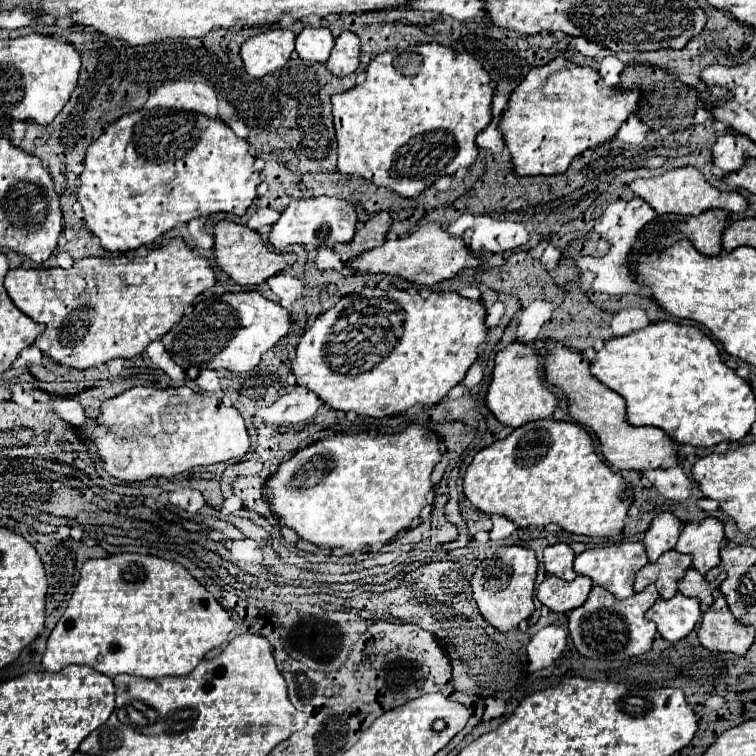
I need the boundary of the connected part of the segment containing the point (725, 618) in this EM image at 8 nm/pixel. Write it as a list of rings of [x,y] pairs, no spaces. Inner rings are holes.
[[[715,591],[713,599],[713,605],[707,609],[707,613],[703,613],[703,621],[697,633],[701,645],[719,653],[745,653],[755,641],[753,627],[741,625],[731,615],[725,597],[719,591]]]

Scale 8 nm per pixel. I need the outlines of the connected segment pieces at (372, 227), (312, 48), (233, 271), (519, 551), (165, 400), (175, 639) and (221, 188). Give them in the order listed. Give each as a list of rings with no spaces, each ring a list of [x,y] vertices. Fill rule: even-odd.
[[[379,211],[363,227],[357,229],[357,237],[351,243],[335,245],[333,251],[341,255],[341,261],[349,261],[373,247],[383,245],[389,227],[391,227],[391,215],[387,211]]]
[[[305,27],[297,35],[295,51],[301,59],[325,63],[329,59],[329,53],[333,49],[333,35],[327,27]]]
[[[219,221],[215,225],[215,261],[217,265],[239,285],[261,285],[269,277],[281,273],[285,267],[295,263],[293,253],[273,253],[269,245],[261,239],[261,235],[245,225],[237,225],[233,221]]]
[[[505,547],[503,553],[483,561],[481,567],[477,567],[477,571],[471,579],[473,599],[475,599],[477,609],[483,615],[483,619],[489,625],[493,625],[497,631],[507,633],[513,627],[517,627],[523,619],[531,617],[537,567],[539,567],[539,563],[537,563],[535,553],[525,547]]]
[[[133,387],[117,397],[105,399],[97,417],[97,427],[89,433],[89,441],[95,445],[95,451],[103,461],[103,469],[123,483],[175,477],[197,465],[215,465],[229,459],[241,459],[249,451],[247,427],[239,411],[235,407],[223,405],[213,395],[197,393],[189,387]]]
[[[137,553],[89,559],[81,567],[79,583],[63,617],[47,639],[43,667],[47,671],[61,671],[71,663],[91,665],[107,677],[121,673],[147,679],[163,675],[189,675],[207,651],[227,641],[233,625],[235,621],[229,619],[229,613],[179,563]]]
[[[153,109],[153,111],[133,111],[133,113],[125,113],[121,119],[117,119],[115,123],[111,123],[105,133],[93,141],[87,147],[87,157],[85,157],[85,171],[79,175],[79,193],[77,199],[85,211],[85,223],[91,229],[91,233],[95,233],[101,239],[103,249],[107,251],[119,251],[119,253],[127,253],[133,249],[139,249],[141,245],[147,245],[151,241],[155,241],[159,235],[167,233],[169,229],[173,229],[179,223],[189,223],[191,219],[197,217],[209,217],[213,213],[235,213],[235,215],[245,215],[245,211],[249,209],[249,205],[253,203],[253,199],[257,197],[257,187],[261,183],[259,179],[259,171],[255,169],[255,157],[249,153],[249,143],[245,139],[239,139],[221,119],[209,119],[205,115],[193,115],[193,113],[171,113],[163,109]]]

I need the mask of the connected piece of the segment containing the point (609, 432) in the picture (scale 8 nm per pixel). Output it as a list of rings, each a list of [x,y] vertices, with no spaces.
[[[547,341],[545,377],[551,385],[559,387],[567,395],[567,411],[571,419],[595,431],[601,455],[615,469],[669,469],[677,465],[677,449],[673,439],[667,439],[657,427],[633,427],[625,421],[625,401],[621,395],[599,383],[589,373],[589,361],[565,345]]]

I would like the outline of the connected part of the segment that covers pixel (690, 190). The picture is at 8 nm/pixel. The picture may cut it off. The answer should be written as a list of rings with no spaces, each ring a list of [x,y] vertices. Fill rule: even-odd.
[[[681,167],[671,169],[659,177],[651,179],[635,179],[631,185],[631,191],[641,197],[647,205],[651,205],[659,215],[663,213],[677,213],[677,215],[699,215],[709,209],[725,209],[733,213],[741,213],[747,209],[747,201],[739,193],[729,191],[717,191],[713,185],[709,185],[703,175],[695,167]]]

